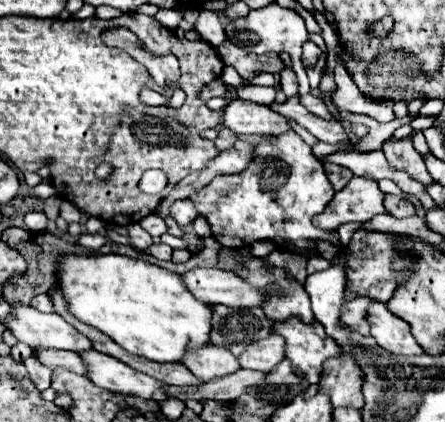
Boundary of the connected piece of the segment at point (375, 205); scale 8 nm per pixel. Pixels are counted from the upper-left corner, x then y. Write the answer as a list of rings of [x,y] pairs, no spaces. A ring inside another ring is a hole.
[[[352,178],[340,192],[334,194],[334,198],[326,204],[326,210],[322,214],[314,216],[314,224],[322,230],[338,230],[340,224],[346,222],[368,222],[376,214],[384,214],[384,192],[380,192],[378,182],[368,178]]]

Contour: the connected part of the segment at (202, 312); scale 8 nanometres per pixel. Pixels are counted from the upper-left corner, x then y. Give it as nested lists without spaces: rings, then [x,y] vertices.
[[[62,254],[56,266],[56,284],[62,286],[62,294],[68,302],[70,314],[88,326],[96,326],[106,336],[110,336],[124,350],[138,354],[154,362],[180,362],[184,352],[190,348],[200,348],[208,344],[212,310],[210,306],[198,302],[182,284],[182,278],[160,266],[148,264],[144,260],[120,256],[120,254],[100,254],[100,256],[80,256]]]

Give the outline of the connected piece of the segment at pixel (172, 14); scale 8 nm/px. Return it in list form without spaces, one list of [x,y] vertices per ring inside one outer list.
[[[162,8],[158,14],[156,14],[156,18],[158,18],[158,22],[162,24],[162,26],[166,26],[166,28],[176,28],[178,26],[178,22],[182,20],[182,14],[180,12],[176,12],[176,10],[166,10],[166,8]]]

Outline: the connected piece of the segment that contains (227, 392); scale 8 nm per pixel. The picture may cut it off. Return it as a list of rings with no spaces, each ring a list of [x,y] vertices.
[[[238,370],[226,378],[216,378],[214,382],[202,382],[202,386],[166,386],[166,394],[180,398],[180,400],[220,400],[232,402],[236,400],[246,388],[264,382],[266,372],[256,370]]]

